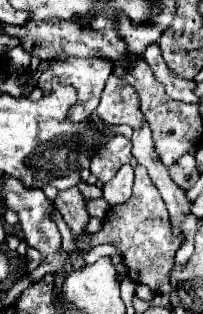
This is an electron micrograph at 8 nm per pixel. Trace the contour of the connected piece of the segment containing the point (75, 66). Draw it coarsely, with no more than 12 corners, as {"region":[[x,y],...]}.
{"region":[[68,57],[46,73],[78,91],[68,119],[96,111],[112,63],[100,57]]}

